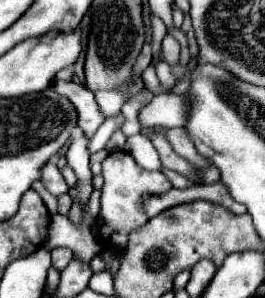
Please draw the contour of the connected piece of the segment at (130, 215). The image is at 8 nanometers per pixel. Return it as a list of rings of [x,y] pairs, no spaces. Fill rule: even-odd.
[[[127,150],[111,152],[103,160],[103,178],[105,178],[105,184],[101,188],[101,212],[97,216],[97,232],[107,246],[119,248],[119,252],[125,252],[127,234],[149,220],[143,210],[145,196],[167,192],[171,188],[171,182],[157,170],[151,172],[141,168]]]

